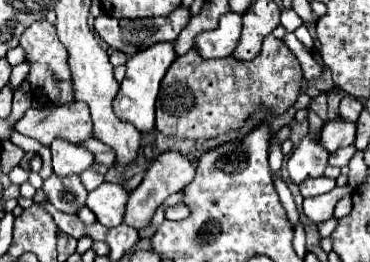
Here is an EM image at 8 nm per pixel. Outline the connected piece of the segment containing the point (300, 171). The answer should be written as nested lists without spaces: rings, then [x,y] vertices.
[[[305,135],[299,143],[299,147],[293,151],[293,155],[287,161],[289,175],[293,183],[301,183],[307,177],[321,177],[327,167],[329,153],[321,145],[319,135]]]

